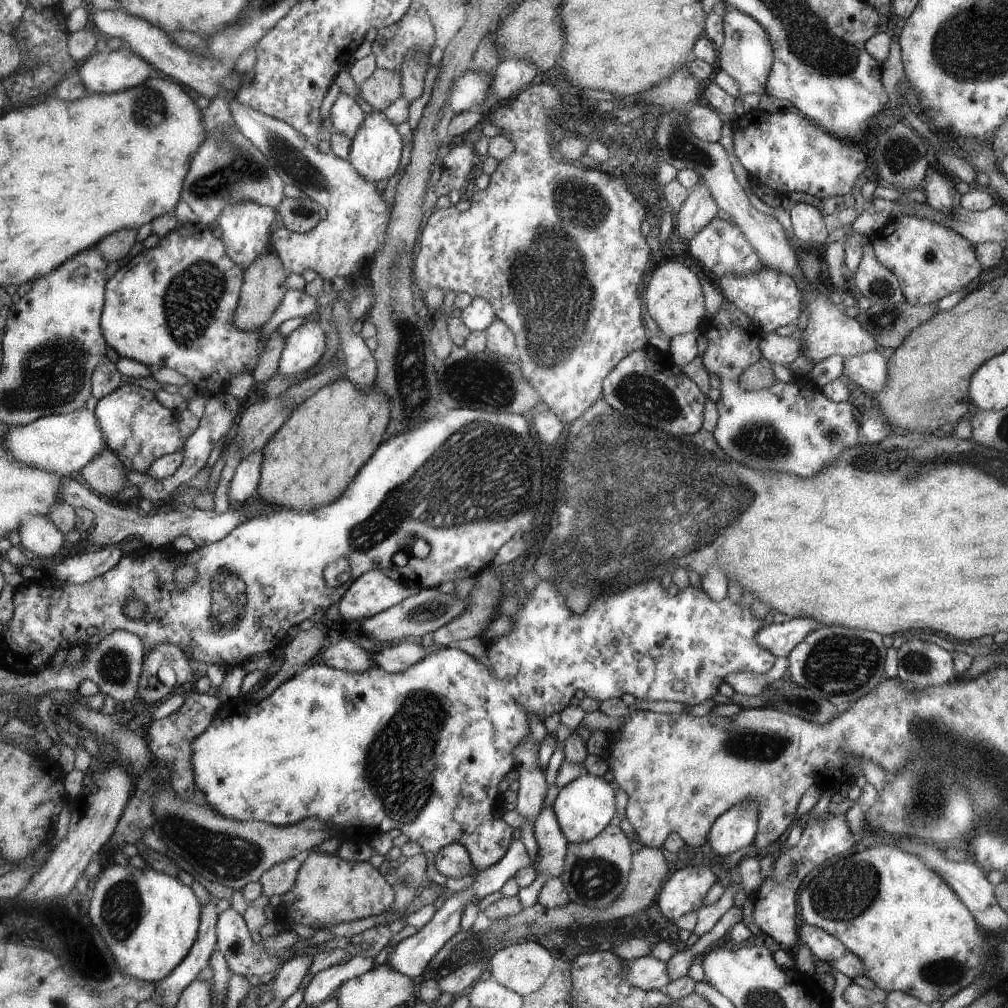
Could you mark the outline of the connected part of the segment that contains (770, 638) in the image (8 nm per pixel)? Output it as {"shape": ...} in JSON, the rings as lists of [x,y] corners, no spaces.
{"shape":[[[808,617],[789,618],[783,623],[768,622],[758,632],[756,639],[762,648],[773,653],[775,657],[787,657],[800,640],[804,640],[809,632],[820,626],[822,625],[817,620]]]}

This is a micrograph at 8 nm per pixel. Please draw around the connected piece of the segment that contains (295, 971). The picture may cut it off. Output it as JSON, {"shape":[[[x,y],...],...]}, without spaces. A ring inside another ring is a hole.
{"shape":[[[311,955],[302,957],[292,957],[286,961],[280,970],[280,974],[274,979],[271,987],[274,999],[285,1001],[290,998],[296,990],[301,987],[300,982],[306,976],[310,965],[312,964]]]}

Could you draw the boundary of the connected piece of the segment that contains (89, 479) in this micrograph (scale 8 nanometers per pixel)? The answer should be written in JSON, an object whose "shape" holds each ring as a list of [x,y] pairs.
{"shape":[[[106,447],[100,456],[84,468],[79,477],[98,493],[116,498],[114,494],[128,486],[127,472],[119,453]]]}

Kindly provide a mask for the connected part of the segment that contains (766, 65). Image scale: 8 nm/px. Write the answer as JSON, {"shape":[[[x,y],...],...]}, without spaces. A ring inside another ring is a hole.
{"shape":[[[731,7],[724,13],[724,23],[725,44],[718,54],[721,68],[739,84],[740,94],[733,113],[733,116],[736,116],[736,114],[740,115],[744,112],[741,98],[745,94],[754,93],[762,96],[765,93],[769,72],[773,67],[774,52],[768,33],[757,20],[754,20],[754,17]]]}

